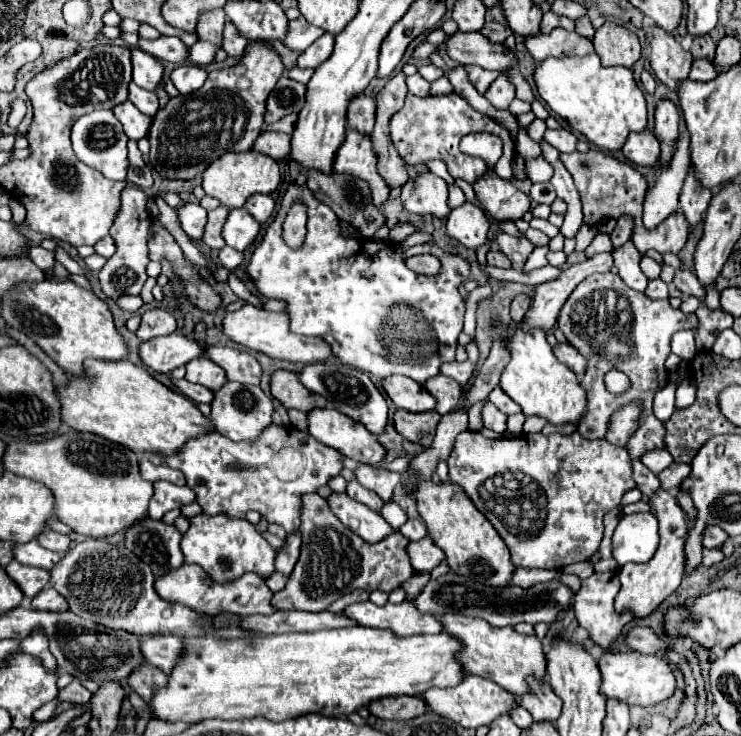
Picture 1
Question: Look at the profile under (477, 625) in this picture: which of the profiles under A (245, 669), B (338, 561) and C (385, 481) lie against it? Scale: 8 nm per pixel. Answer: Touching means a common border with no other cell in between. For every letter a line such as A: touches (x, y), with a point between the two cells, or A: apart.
A: touches (457, 639)
B: apart
C: apart

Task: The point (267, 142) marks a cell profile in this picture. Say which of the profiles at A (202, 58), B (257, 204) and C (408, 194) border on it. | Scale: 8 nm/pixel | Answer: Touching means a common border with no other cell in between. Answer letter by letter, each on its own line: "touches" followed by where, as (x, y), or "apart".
A: apart
B: apart
C: apart

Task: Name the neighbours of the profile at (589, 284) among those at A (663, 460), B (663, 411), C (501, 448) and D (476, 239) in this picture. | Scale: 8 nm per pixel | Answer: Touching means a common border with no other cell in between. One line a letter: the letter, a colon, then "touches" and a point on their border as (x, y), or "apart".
A: touches (649, 450)
B: touches (653, 400)
C: touches (588, 438)
D: apart

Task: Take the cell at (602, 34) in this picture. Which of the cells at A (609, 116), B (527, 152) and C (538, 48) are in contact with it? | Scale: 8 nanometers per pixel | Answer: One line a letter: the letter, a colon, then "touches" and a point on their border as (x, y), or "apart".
A: touches (609, 66)
B: apart
C: touches (593, 44)

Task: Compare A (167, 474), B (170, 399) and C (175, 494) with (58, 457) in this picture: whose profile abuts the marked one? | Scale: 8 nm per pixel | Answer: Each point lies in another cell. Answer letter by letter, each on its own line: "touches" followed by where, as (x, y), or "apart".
A: touches (140, 472)
B: touches (107, 439)
C: touches (151, 499)

